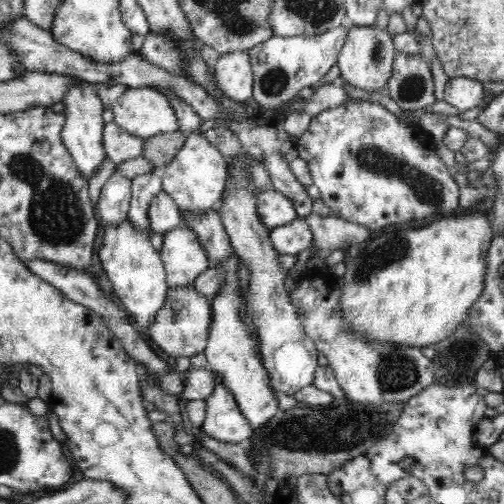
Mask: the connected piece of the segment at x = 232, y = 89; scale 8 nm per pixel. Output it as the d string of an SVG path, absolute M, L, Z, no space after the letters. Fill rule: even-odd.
M247 51L220 54L215 77L223 94L232 100L242 102L252 97L254 75Z

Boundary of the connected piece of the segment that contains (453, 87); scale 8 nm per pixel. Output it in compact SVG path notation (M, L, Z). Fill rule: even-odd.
M451 78L445 84L443 100L459 111L474 109L484 100L483 83L472 78Z

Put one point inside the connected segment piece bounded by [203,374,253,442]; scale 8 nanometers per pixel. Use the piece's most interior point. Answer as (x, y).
(225, 422)

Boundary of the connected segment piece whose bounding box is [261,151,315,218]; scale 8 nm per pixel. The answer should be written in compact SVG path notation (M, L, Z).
M279 151L261 156L264 158L264 169L270 174L273 189L290 197L295 205L298 217L306 218L312 214L313 202L307 192L307 187L302 185L289 170L289 164Z

